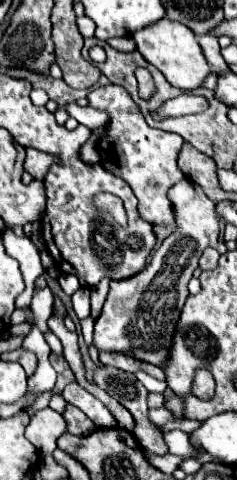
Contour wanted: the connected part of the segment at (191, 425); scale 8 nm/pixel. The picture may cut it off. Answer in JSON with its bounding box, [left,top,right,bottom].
[161,419,202,434]

